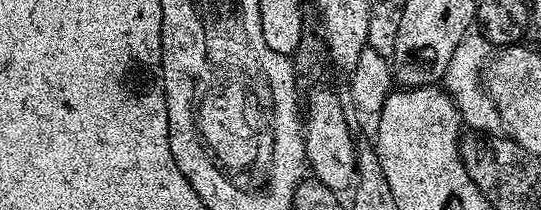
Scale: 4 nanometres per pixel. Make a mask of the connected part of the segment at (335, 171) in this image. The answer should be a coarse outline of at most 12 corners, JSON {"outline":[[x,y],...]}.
{"outline":[[325,86],[307,93],[304,159],[338,194],[356,178],[352,132]]}

